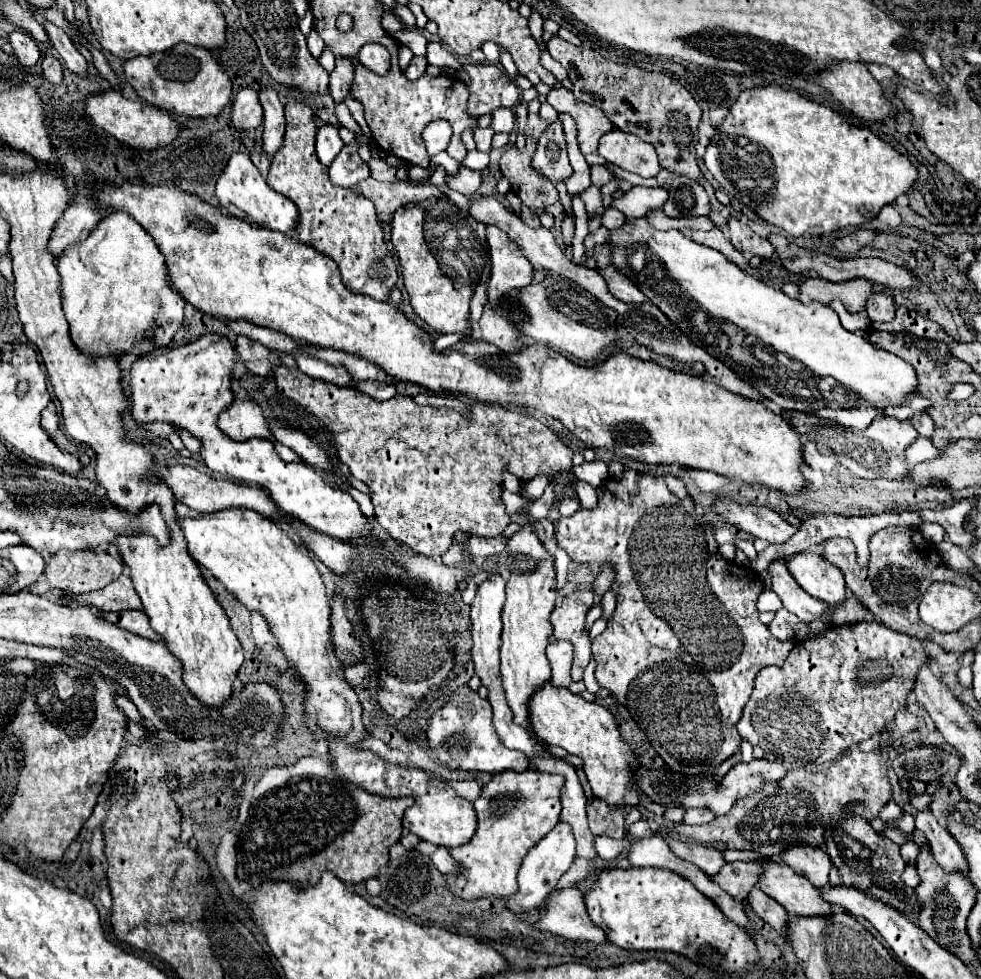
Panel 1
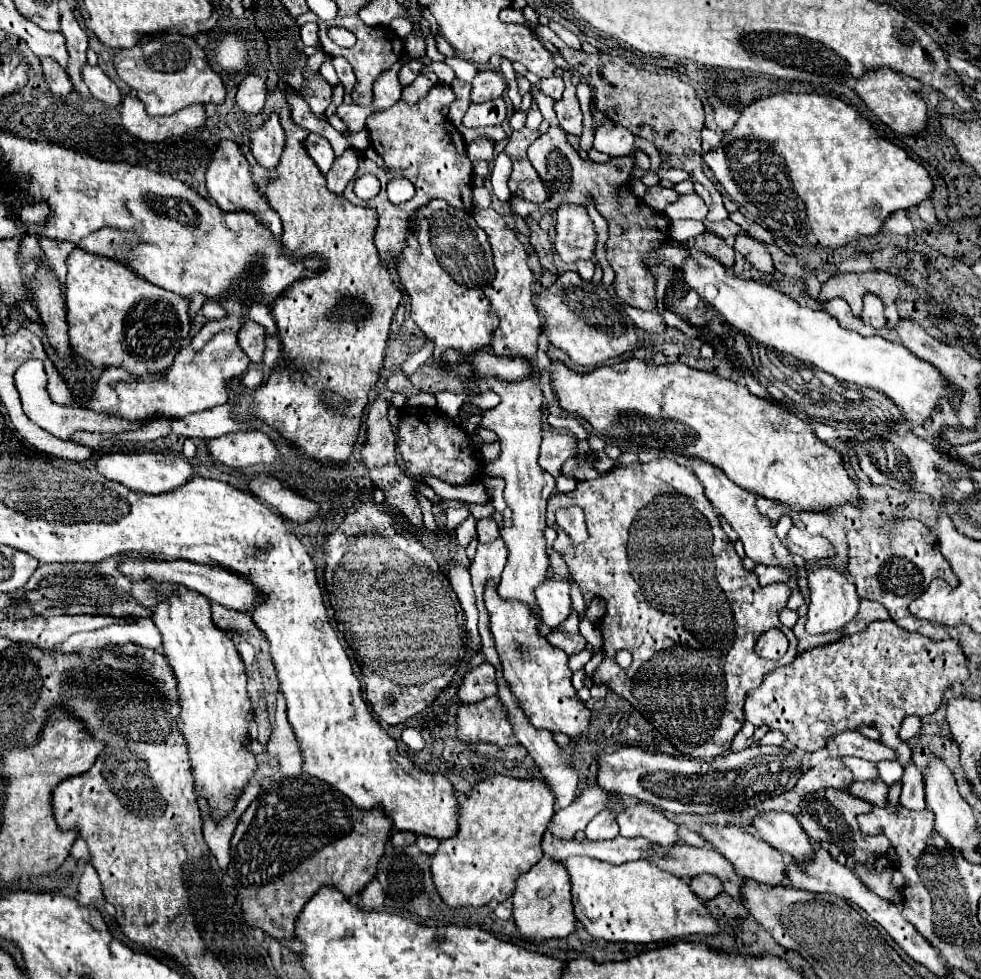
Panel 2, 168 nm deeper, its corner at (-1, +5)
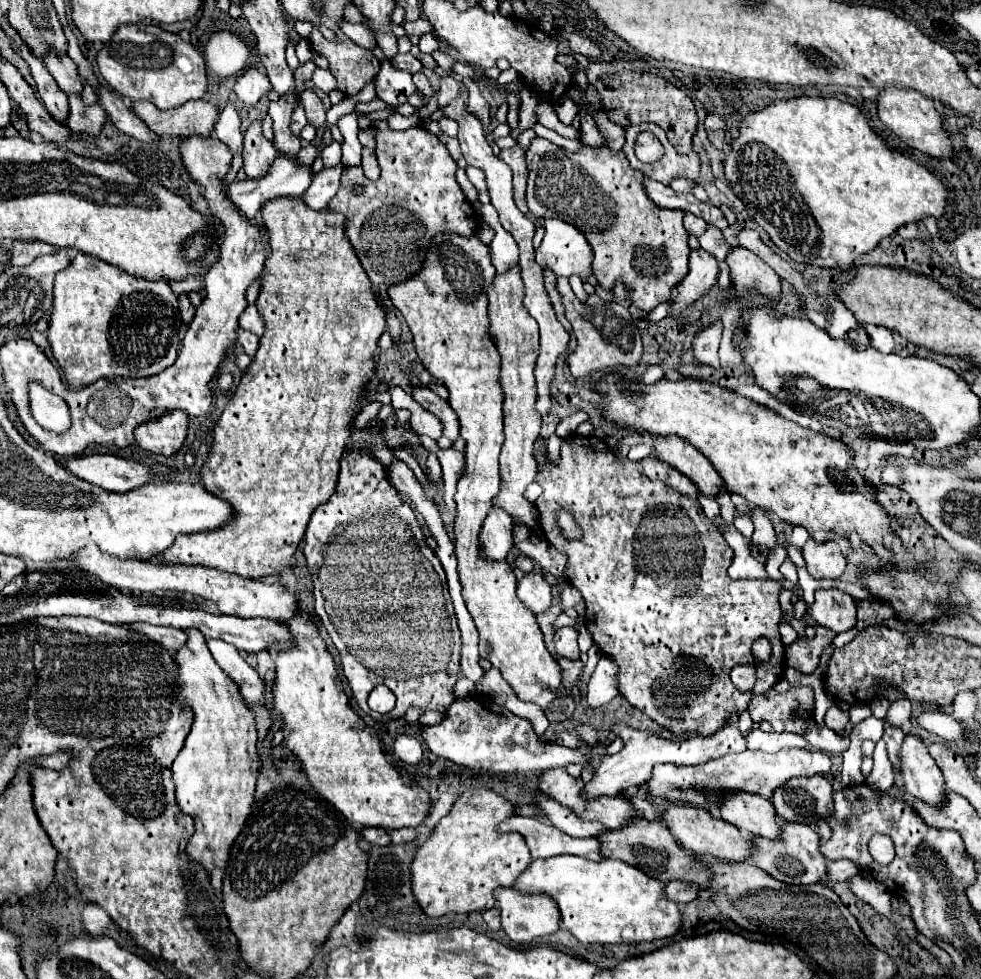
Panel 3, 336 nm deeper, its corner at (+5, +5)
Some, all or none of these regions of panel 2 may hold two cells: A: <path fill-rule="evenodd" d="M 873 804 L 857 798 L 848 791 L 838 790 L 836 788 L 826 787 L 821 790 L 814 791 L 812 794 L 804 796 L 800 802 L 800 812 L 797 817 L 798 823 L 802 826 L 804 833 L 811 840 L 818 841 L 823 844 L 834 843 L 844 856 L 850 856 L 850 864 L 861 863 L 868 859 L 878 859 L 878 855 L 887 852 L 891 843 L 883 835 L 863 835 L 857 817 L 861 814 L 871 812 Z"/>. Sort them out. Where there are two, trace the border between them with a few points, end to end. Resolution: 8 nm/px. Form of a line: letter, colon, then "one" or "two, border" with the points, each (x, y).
A: one

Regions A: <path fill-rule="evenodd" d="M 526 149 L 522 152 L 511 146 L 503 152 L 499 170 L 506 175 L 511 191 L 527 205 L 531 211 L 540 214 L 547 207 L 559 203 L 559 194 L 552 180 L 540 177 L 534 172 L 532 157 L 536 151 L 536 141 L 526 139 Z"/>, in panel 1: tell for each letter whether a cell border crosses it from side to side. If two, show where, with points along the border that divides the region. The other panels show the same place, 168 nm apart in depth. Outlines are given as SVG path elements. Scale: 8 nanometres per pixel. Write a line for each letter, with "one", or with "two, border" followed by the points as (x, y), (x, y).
A: one

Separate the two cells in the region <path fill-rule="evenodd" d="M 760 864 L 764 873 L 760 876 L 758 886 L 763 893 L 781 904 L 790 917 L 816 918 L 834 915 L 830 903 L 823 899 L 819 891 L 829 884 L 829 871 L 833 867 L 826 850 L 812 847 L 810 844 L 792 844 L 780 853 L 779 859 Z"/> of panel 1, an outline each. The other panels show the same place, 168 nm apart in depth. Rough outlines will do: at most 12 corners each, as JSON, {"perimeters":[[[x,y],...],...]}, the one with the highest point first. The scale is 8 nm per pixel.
{"perimeters":[[[792,844],[779,859],[817,889],[829,884],[826,850]],[[780,859],[761,862],[759,887],[790,917],[829,917],[831,905]]]}

